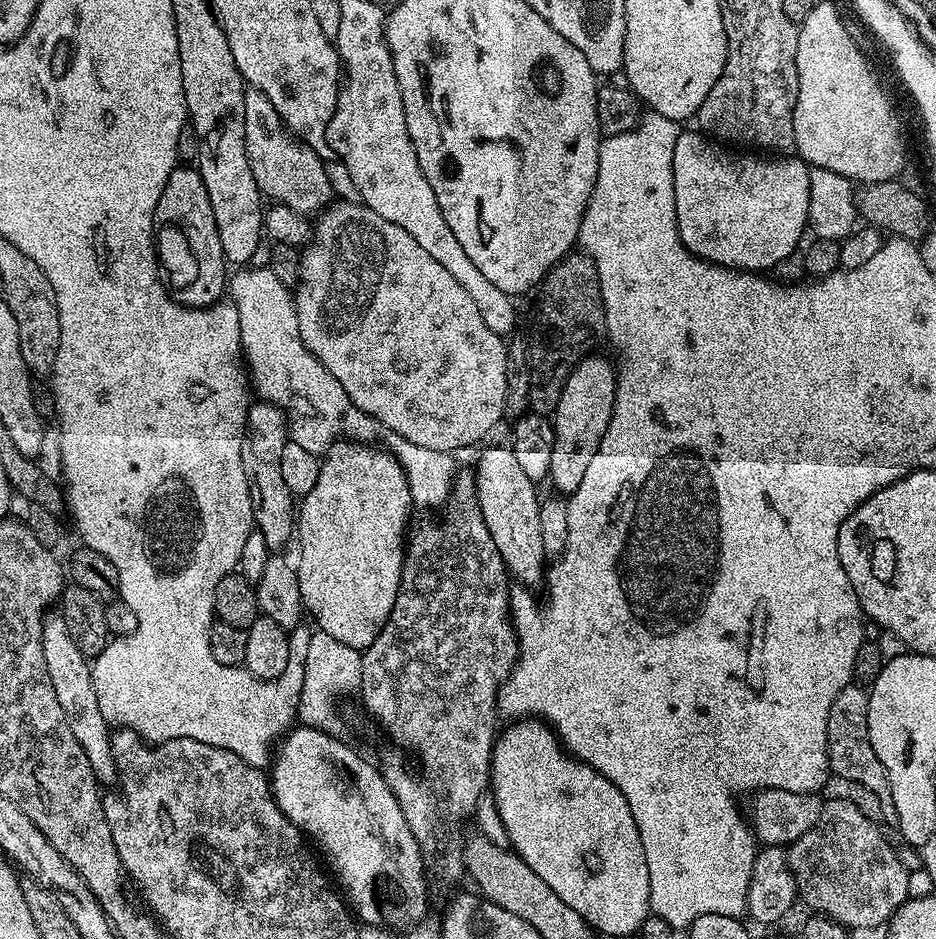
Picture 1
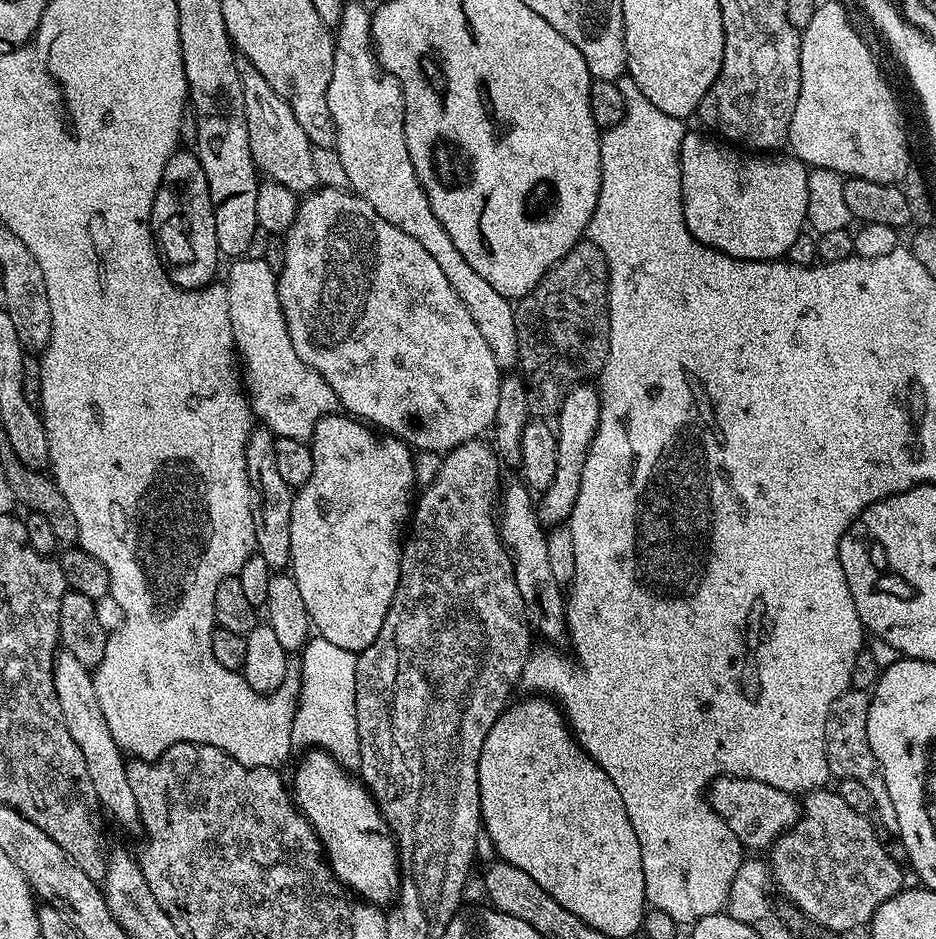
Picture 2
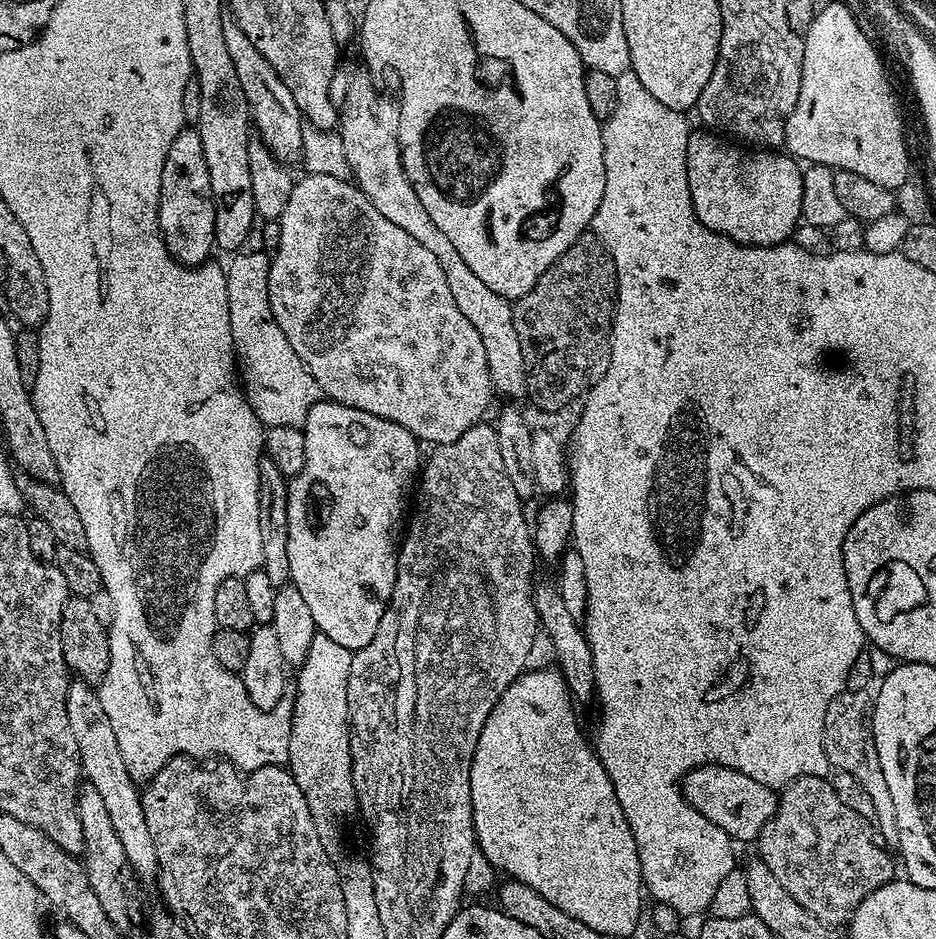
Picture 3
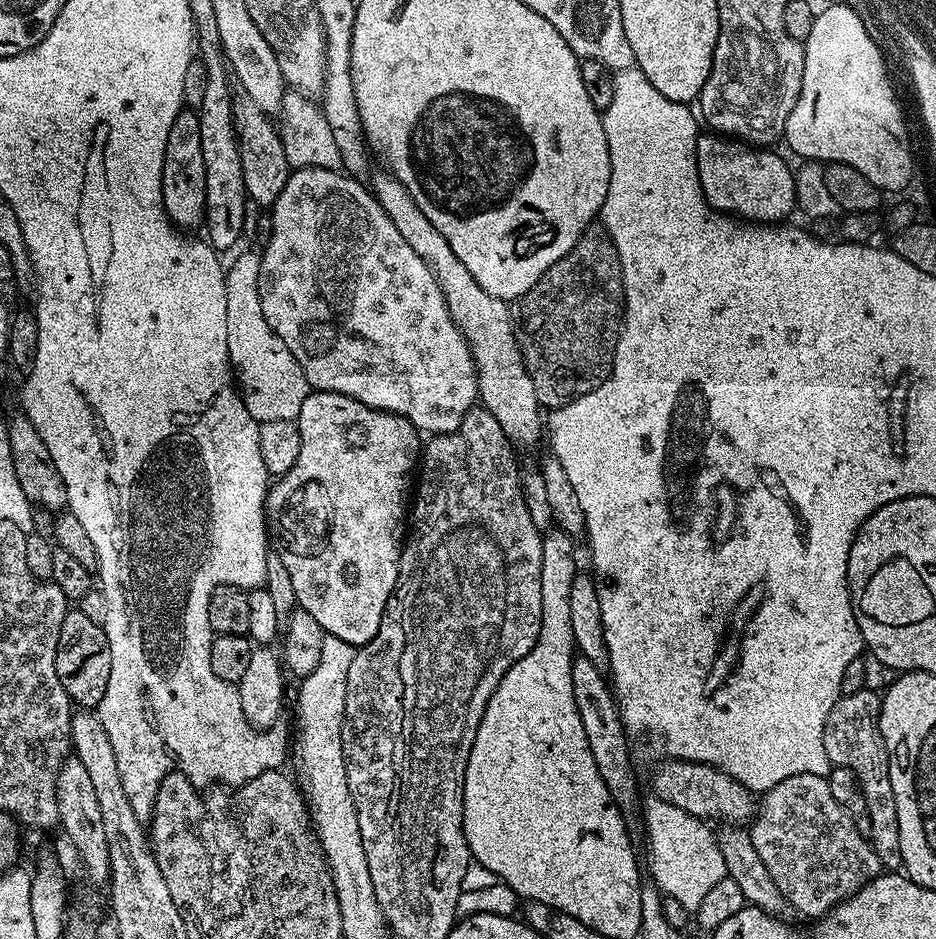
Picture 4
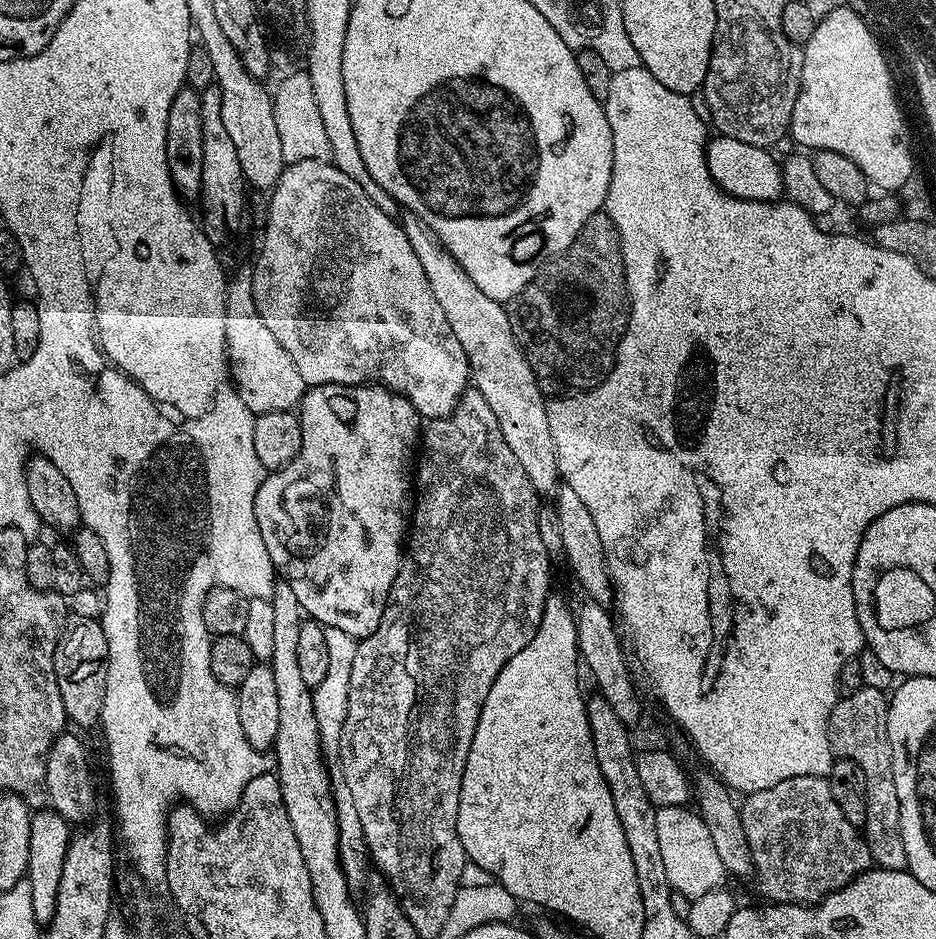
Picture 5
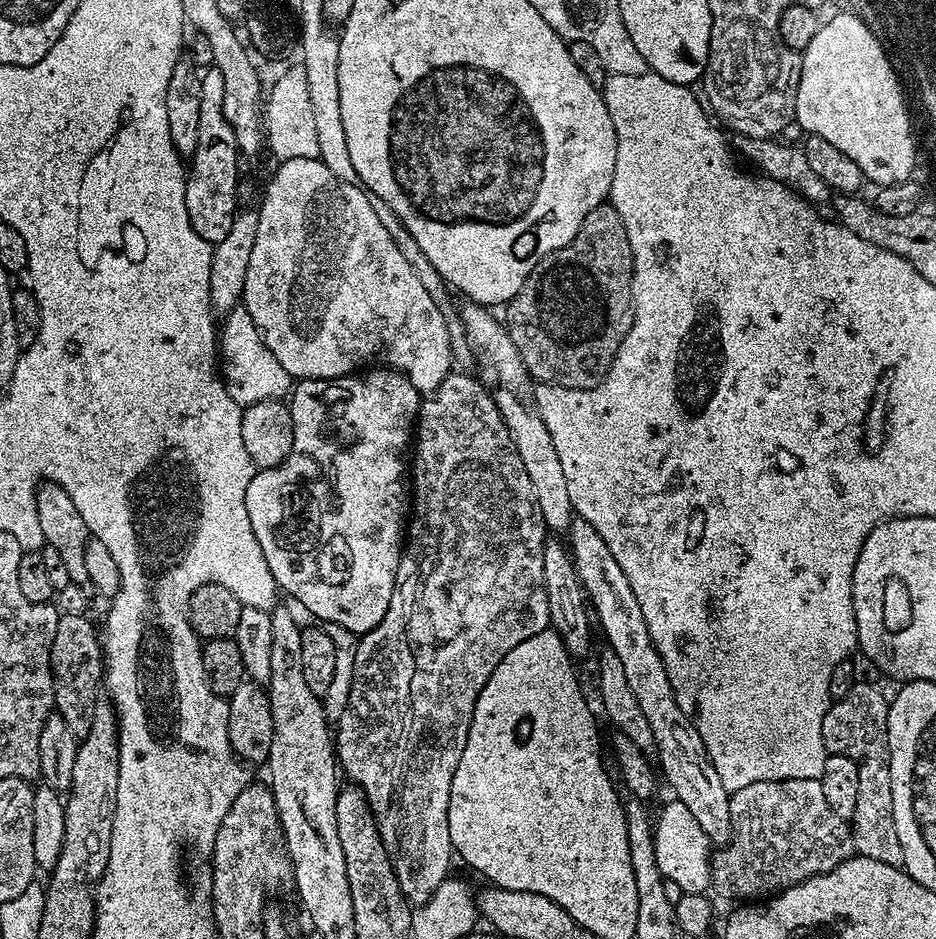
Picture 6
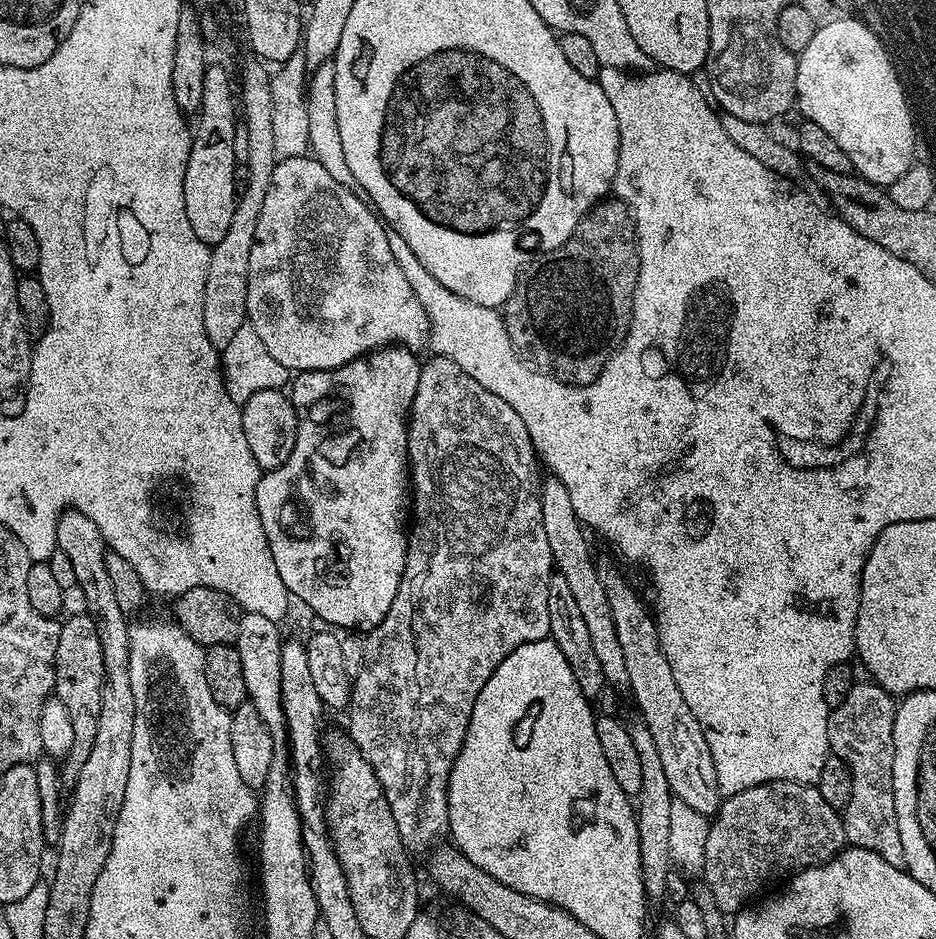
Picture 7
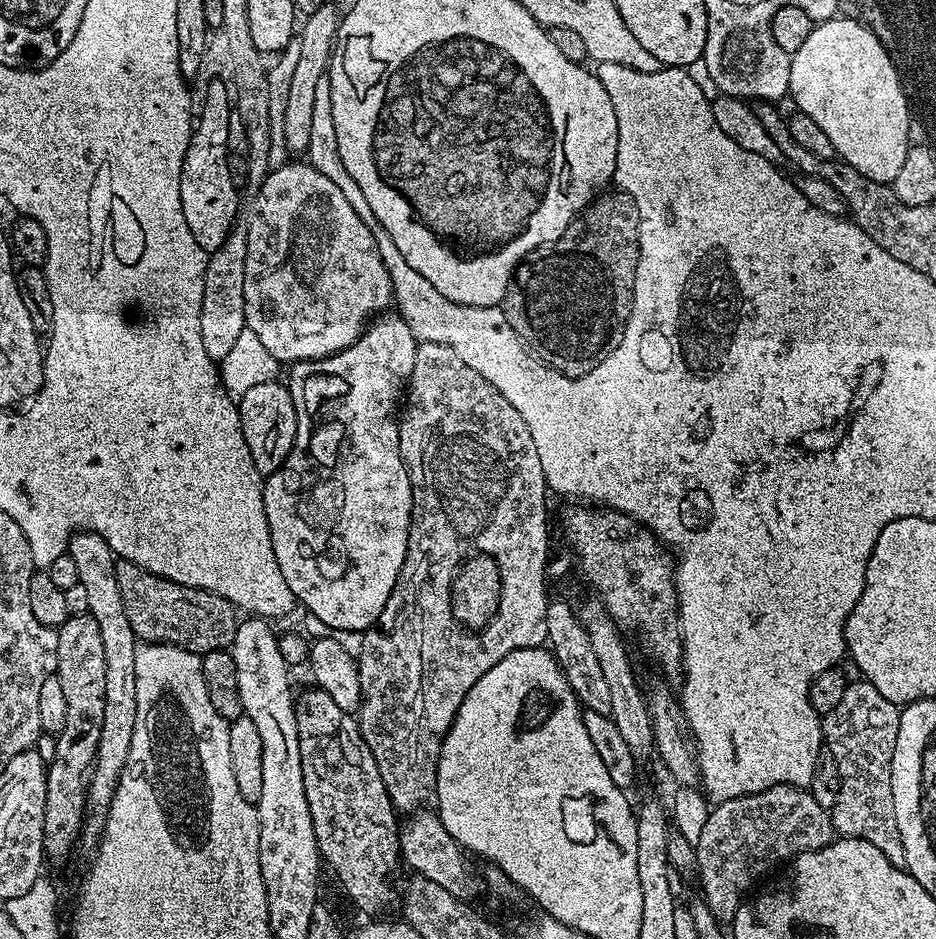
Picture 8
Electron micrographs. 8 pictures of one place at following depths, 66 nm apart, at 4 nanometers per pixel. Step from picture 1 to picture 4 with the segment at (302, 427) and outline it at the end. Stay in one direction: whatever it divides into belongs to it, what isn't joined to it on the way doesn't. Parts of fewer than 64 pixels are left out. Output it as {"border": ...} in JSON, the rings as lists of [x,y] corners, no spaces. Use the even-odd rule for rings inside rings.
{"border":[[[240,252],[227,265],[226,282],[226,342],[228,343],[228,362],[232,365],[235,383],[240,397],[244,399],[246,410],[260,424],[278,420],[295,420],[306,402],[308,379],[294,354],[274,334],[262,314],[262,302],[258,298],[258,270],[260,252]]]}

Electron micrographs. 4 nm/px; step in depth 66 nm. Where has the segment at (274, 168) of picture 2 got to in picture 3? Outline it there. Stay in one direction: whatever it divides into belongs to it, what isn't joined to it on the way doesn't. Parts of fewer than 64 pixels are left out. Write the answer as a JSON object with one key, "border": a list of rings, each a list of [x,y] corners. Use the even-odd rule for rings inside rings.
{"border":[[[224,20],[222,38],[226,40],[226,51],[230,54],[232,63],[231,75],[235,76],[236,84],[240,88],[240,95],[244,97],[248,105],[248,114],[254,125],[255,135],[274,154],[274,158],[285,166],[292,166],[300,160],[302,150],[302,134],[304,128],[298,106],[294,102],[294,94],[286,90],[286,82],[278,78],[278,74],[262,54],[258,54],[258,48],[246,38],[246,34],[235,20]]]}

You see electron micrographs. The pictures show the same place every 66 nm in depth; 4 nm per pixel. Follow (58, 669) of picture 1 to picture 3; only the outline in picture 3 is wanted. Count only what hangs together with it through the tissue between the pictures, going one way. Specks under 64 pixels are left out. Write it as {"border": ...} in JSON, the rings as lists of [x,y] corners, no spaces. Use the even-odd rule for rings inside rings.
{"border":[[[73,679],[69,683],[66,694],[66,719],[70,722],[70,734],[74,734],[74,742],[78,745],[83,779],[88,786],[98,790],[118,842],[122,842],[128,868],[134,873],[137,881],[155,881],[158,854],[154,854],[154,838],[150,838],[150,826],[146,826],[146,814],[140,801],[141,793],[138,791],[137,781],[132,780],[126,770],[126,762],[122,762],[118,738],[114,738],[110,718],[106,718],[106,710],[102,710],[102,702],[95,687],[84,680]]]}

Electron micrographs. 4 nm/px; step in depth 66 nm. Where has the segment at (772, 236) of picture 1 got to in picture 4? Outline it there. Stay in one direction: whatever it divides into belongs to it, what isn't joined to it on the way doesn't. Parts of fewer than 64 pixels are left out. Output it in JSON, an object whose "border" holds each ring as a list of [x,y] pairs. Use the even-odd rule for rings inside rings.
{"border":[[[720,134],[707,135],[696,137],[696,165],[704,201],[709,208],[765,226],[787,221],[784,219],[796,208],[793,165],[788,165],[778,153],[770,152],[774,150],[761,150]]]}

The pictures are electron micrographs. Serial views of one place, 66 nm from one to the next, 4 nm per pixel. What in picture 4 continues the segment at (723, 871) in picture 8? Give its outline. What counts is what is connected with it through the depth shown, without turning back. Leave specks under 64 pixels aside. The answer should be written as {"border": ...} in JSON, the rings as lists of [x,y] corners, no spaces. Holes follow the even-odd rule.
{"border":[[[794,774],[778,786],[763,793],[758,800],[758,811],[750,821],[750,835],[758,858],[770,870],[778,890],[788,899],[789,905],[804,916],[825,916],[837,904],[855,895],[864,884],[881,875],[882,865],[874,854],[872,842],[857,821],[834,800],[827,779],[821,774]]]}

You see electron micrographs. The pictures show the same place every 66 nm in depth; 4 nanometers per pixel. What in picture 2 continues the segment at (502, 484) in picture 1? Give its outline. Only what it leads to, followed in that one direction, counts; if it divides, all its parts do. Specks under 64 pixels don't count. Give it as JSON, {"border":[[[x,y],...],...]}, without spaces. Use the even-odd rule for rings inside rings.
{"border":[[[523,483],[503,485],[498,496],[498,527],[504,547],[512,555],[514,578],[518,582],[518,592],[531,627],[539,635],[541,632],[548,639],[545,641],[549,645],[567,645],[569,638],[565,612],[566,596],[562,585],[554,578],[554,570],[550,570],[550,557],[546,554],[546,528],[536,516],[533,493]]]}

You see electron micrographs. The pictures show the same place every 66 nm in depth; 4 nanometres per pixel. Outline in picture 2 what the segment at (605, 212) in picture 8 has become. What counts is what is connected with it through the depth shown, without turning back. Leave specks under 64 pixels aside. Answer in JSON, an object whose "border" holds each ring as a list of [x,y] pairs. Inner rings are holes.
{"border":[[[581,239],[542,277],[532,292],[520,297],[515,309],[518,372],[523,376],[528,391],[528,411],[536,418],[555,417],[572,388],[599,377],[609,355],[608,263],[602,250],[598,250],[598,246],[594,246],[591,240]]]}

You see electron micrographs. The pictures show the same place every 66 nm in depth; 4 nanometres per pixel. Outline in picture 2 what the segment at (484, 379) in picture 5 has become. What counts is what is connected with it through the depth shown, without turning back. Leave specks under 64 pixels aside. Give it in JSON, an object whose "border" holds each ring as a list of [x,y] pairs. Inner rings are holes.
{"border":[[[345,3],[342,10],[341,22],[334,32],[334,70],[330,74],[330,86],[328,87],[328,105],[330,106],[330,118],[334,129],[334,147],[338,158],[342,158],[342,167],[346,169],[348,188],[356,195],[364,199],[390,226],[398,226],[414,242],[420,243],[438,262],[442,274],[446,274],[446,282],[454,286],[458,298],[466,302],[466,310],[470,310],[470,318],[478,322],[478,330],[482,338],[490,342],[490,350],[494,350],[498,366],[502,370],[512,370],[518,364],[518,334],[514,326],[516,309],[513,301],[508,297],[498,294],[466,258],[458,251],[458,246],[450,242],[450,234],[434,218],[434,210],[430,210],[430,202],[414,174],[414,162],[410,162],[410,150],[406,146],[406,134],[404,133],[404,91],[400,88],[400,81],[391,76],[380,67],[380,60],[372,46],[372,12],[364,9],[360,4]]]}

